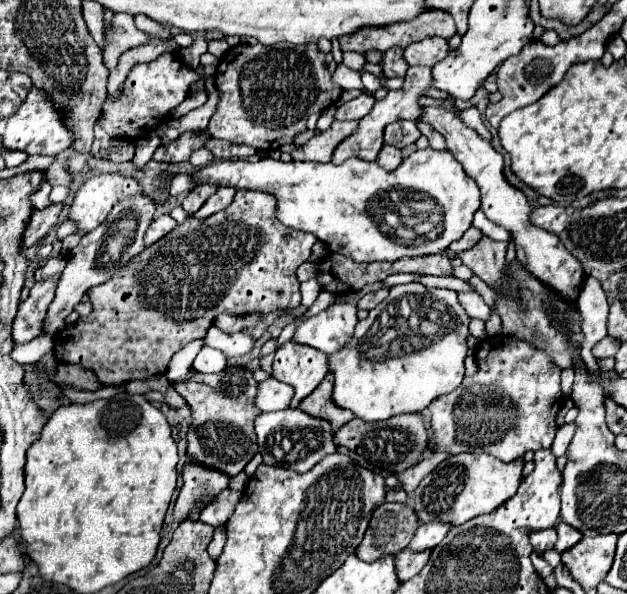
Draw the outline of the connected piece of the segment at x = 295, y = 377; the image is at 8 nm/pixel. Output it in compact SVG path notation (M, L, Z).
M286 342L282 348L276 350L272 362L272 378L286 382L294 388L290 408L298 408L298 404L322 382L326 374L326 354L316 352L316 348Z

